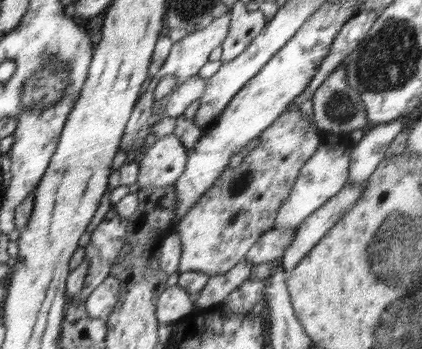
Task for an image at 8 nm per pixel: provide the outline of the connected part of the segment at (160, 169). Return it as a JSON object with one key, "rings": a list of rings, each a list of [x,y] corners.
{"rings":[[[173,133],[152,139],[145,153],[137,159],[139,173],[136,183],[141,189],[173,185],[183,174],[188,159],[188,151],[188,148]]]}

